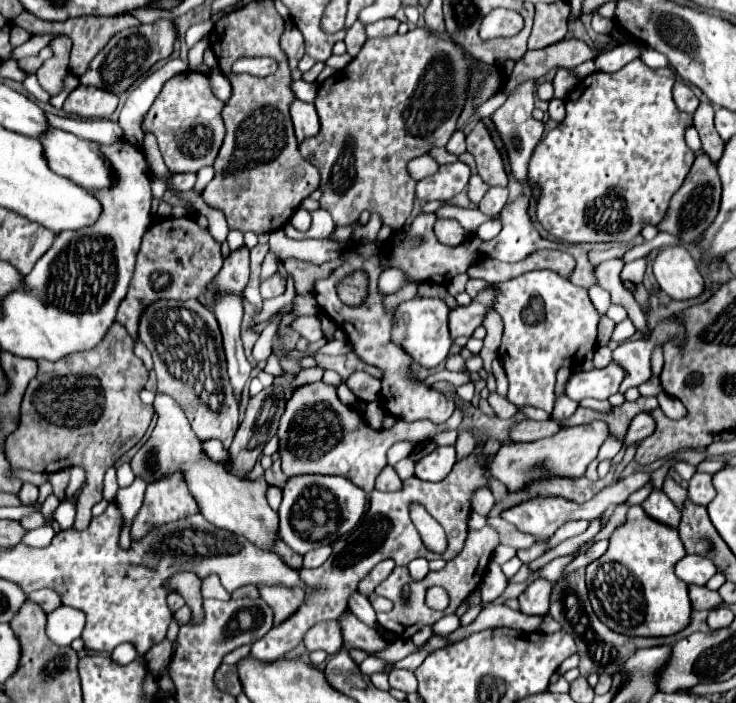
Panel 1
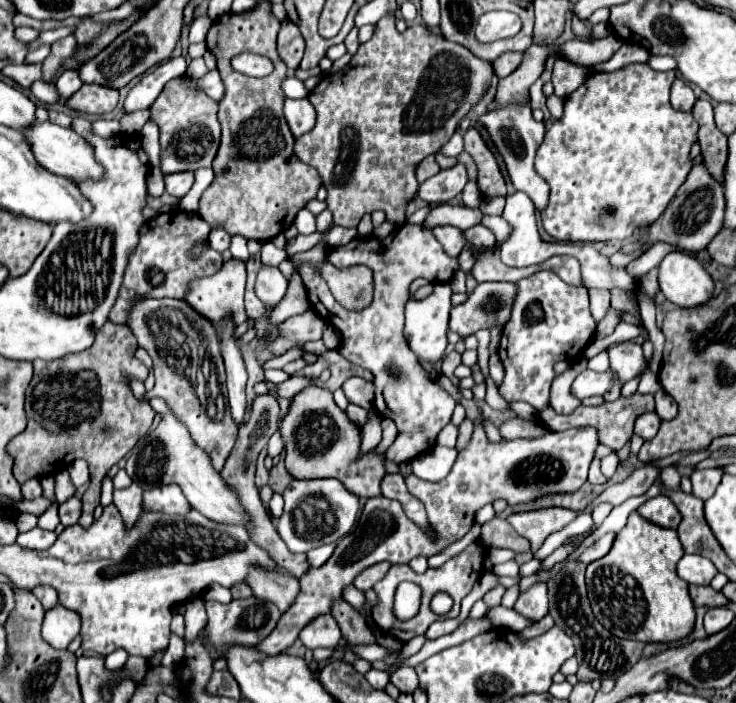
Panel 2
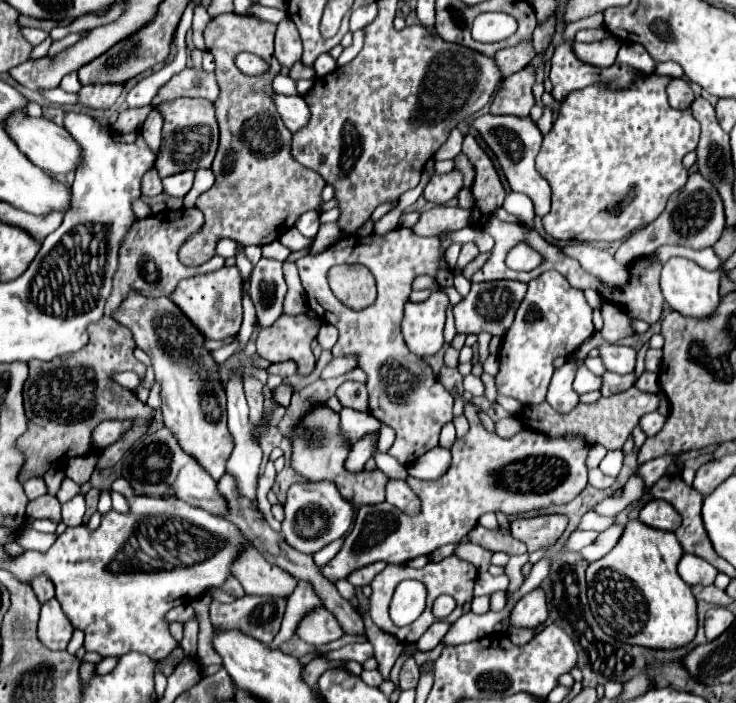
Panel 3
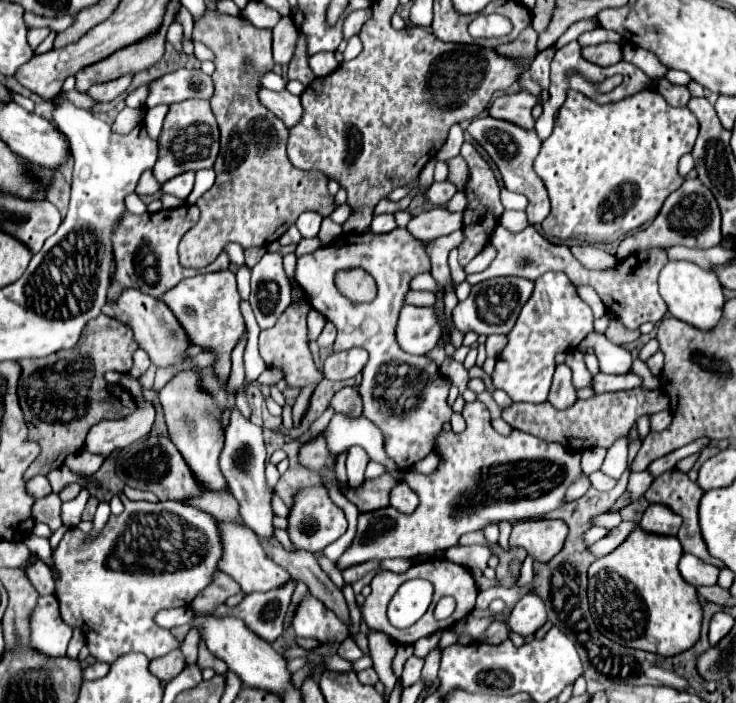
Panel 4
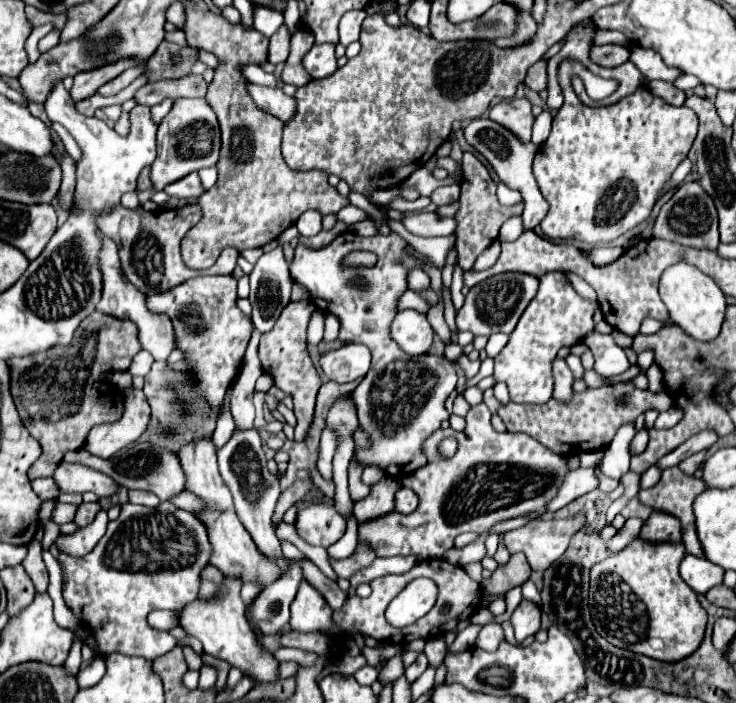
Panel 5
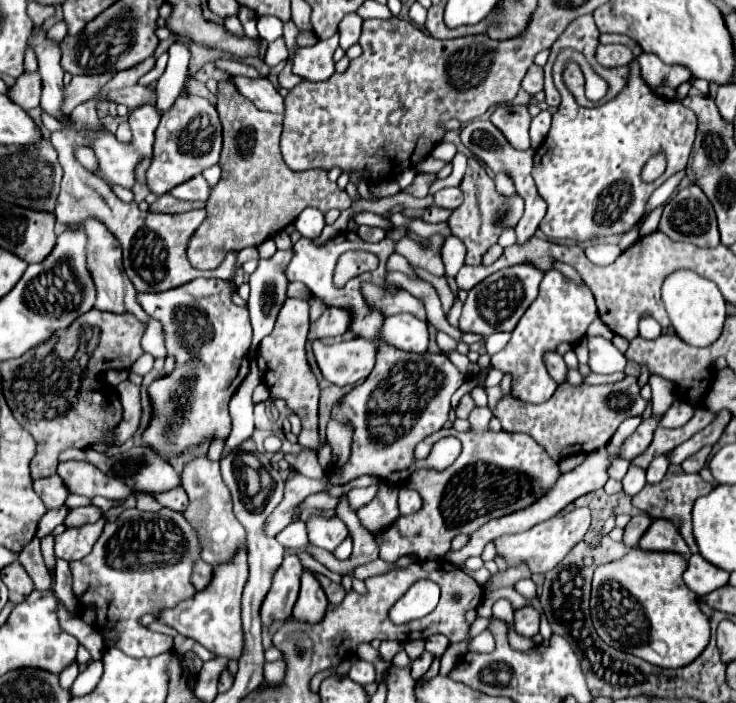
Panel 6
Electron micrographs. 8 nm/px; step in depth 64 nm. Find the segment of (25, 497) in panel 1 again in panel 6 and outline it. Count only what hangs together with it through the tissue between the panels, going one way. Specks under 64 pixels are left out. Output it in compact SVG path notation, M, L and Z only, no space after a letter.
M58 474L34 480L34 492L42 498L46 508L50 508L50 510L62 506L66 496L68 496L68 490L64 490L64 484L62 484Z

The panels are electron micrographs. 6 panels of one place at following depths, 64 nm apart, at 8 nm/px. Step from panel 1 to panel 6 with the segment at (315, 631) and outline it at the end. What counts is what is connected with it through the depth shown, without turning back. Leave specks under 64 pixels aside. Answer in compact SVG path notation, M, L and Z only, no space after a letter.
M304 570L300 596L294 604L292 618L302 624L318 624L326 616L326 608L328 608L328 600L324 590L320 588L314 574L310 570Z

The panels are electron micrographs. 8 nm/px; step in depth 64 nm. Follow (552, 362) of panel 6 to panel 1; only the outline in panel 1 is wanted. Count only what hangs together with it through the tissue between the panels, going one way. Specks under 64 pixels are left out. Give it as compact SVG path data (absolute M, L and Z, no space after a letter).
M562 396L562 398L556 398L556 408L552 412L552 418L554 420L568 420L578 408L578 402L574 400L568 400L568 396Z

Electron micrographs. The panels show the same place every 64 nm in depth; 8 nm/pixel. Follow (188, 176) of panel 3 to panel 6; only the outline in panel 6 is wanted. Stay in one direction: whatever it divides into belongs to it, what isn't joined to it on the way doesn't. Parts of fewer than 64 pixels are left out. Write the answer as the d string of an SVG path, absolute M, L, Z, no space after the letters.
M194 176L190 180L186 180L184 184L178 184L176 188L170 190L170 194L178 200L206 200L210 194L210 186L206 184L206 180L202 176Z

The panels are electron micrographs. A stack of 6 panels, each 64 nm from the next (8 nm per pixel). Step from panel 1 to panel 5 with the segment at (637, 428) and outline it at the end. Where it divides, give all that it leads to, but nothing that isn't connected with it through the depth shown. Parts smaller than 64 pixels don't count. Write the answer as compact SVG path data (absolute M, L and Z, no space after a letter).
M672 406L668 412L660 412L660 414L658 414L658 418L656 418L656 422L654 422L654 428L656 428L656 430L672 428L672 426L680 420L680 416L682 416L682 412Z

